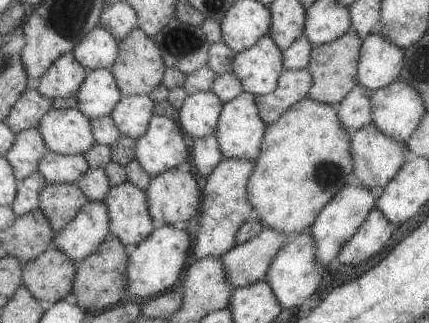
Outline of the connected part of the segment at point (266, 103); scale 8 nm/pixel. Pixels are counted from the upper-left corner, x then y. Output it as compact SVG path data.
M306 69L281 71L273 92L253 95L259 118L266 125L275 122L289 108L307 96L311 88L311 74Z

